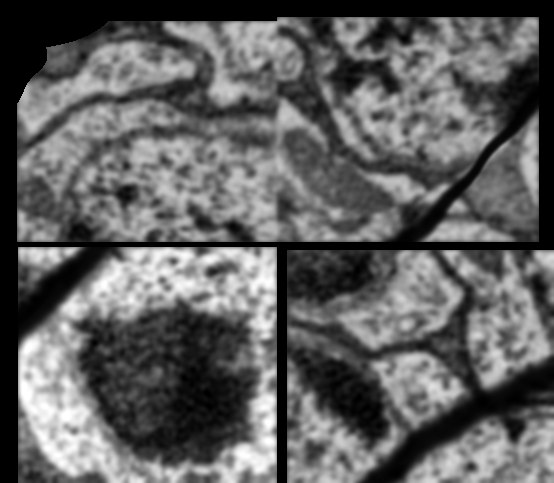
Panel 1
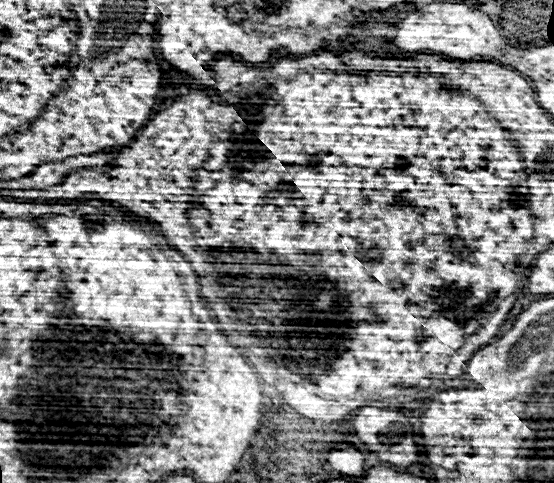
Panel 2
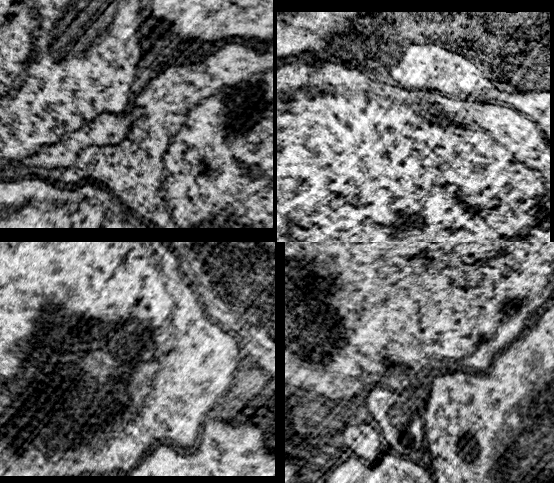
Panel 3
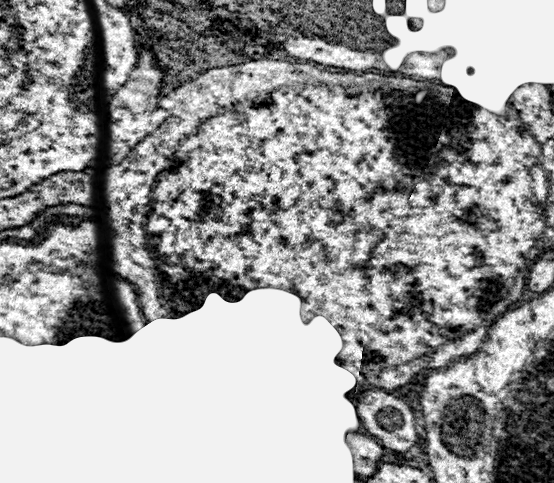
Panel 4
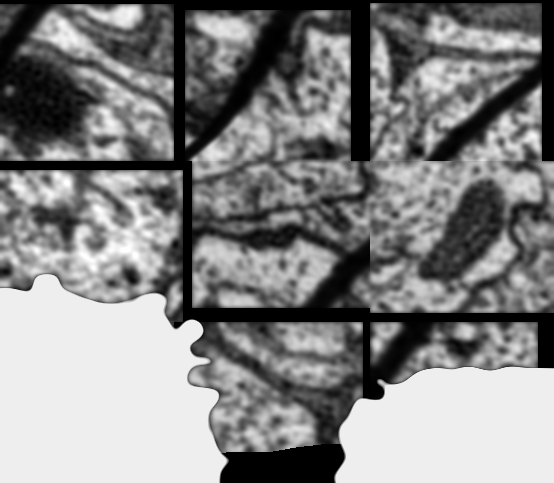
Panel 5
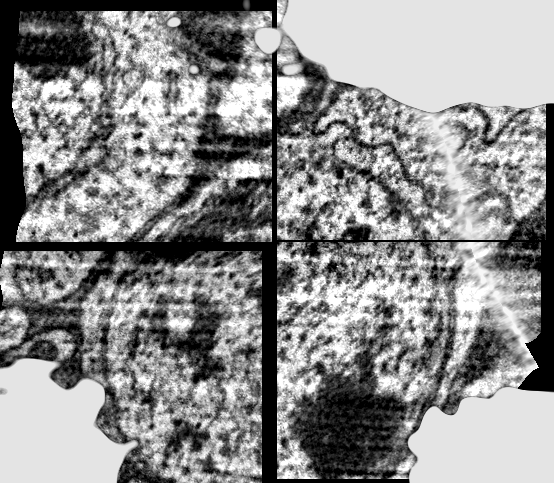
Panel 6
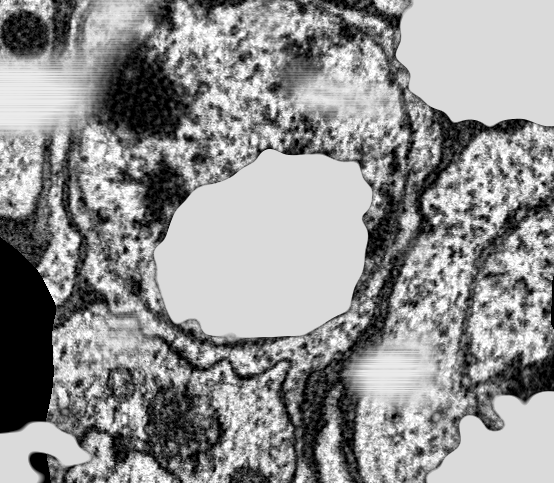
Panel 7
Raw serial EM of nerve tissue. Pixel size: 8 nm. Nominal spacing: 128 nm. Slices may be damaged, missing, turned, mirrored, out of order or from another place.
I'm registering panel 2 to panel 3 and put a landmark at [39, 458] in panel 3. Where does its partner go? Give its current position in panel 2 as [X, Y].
[41, 466]

